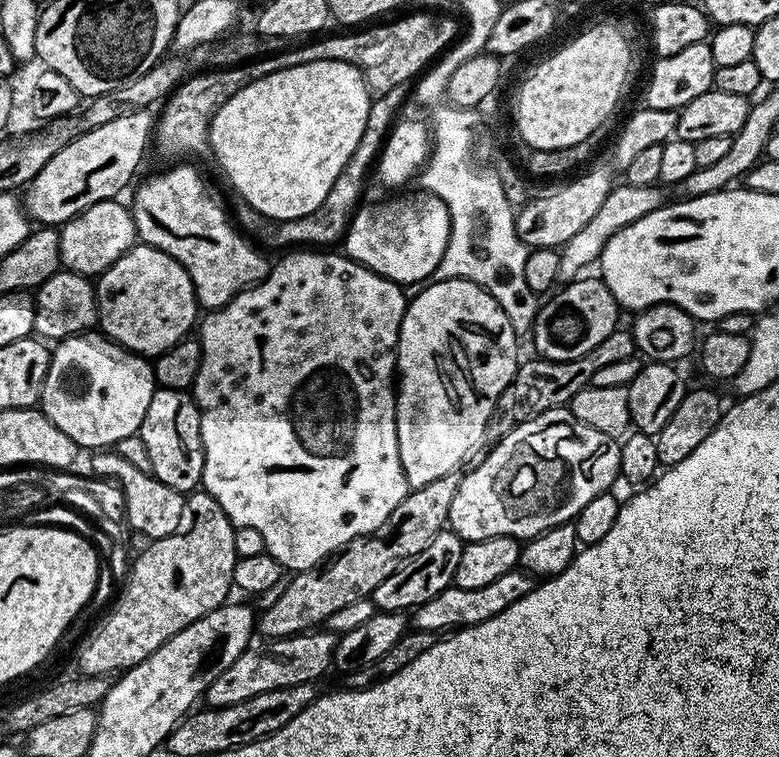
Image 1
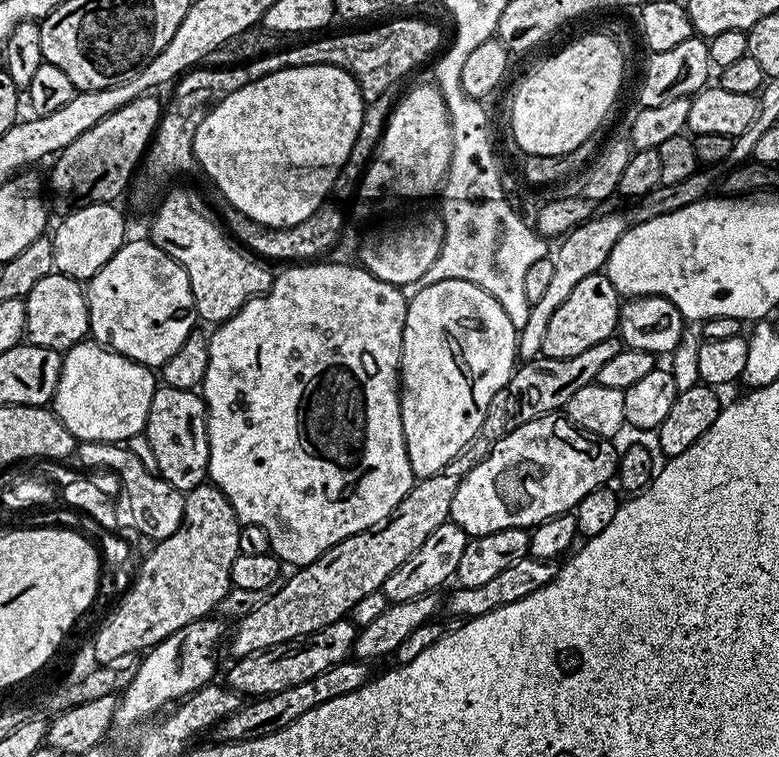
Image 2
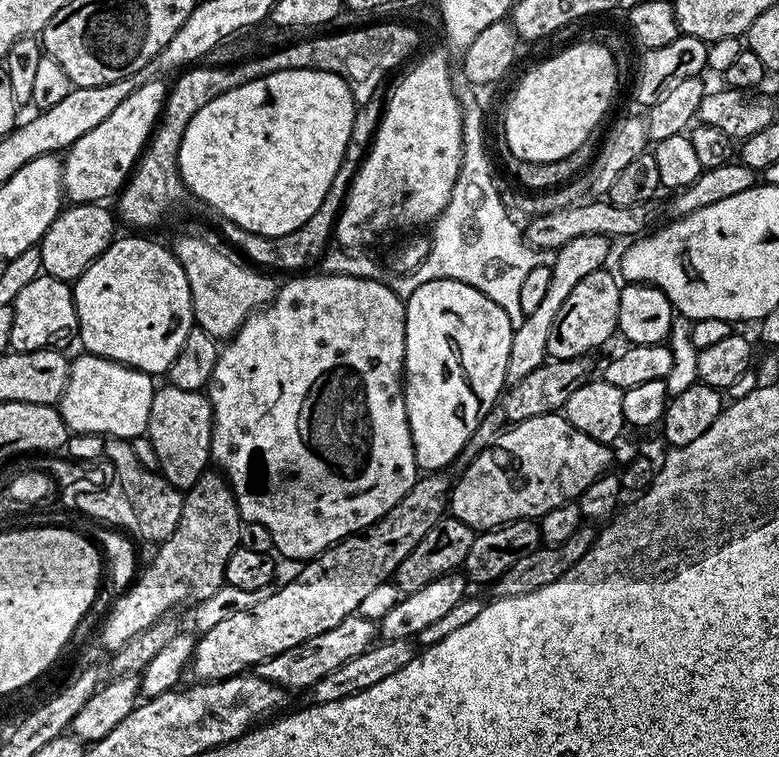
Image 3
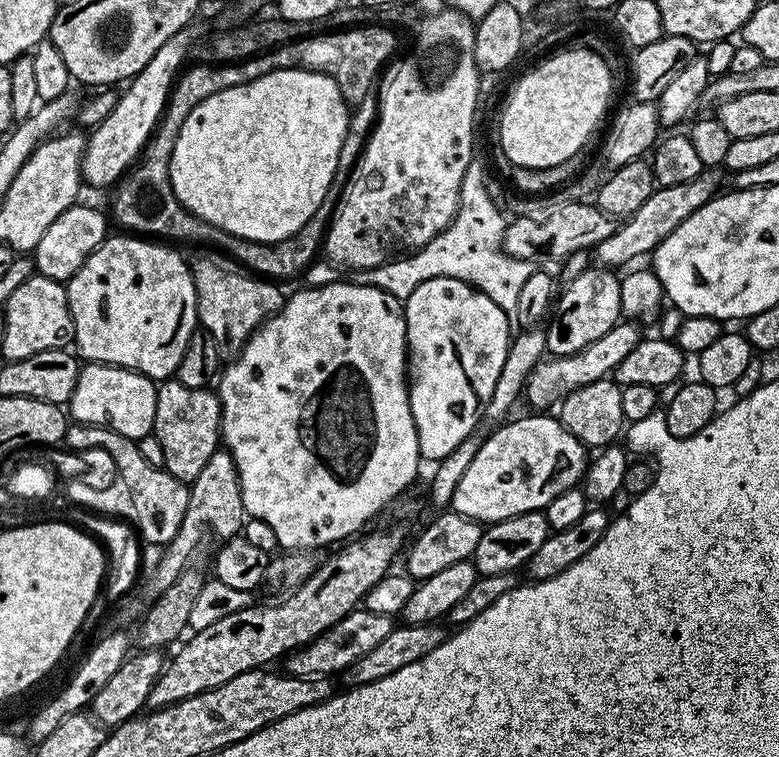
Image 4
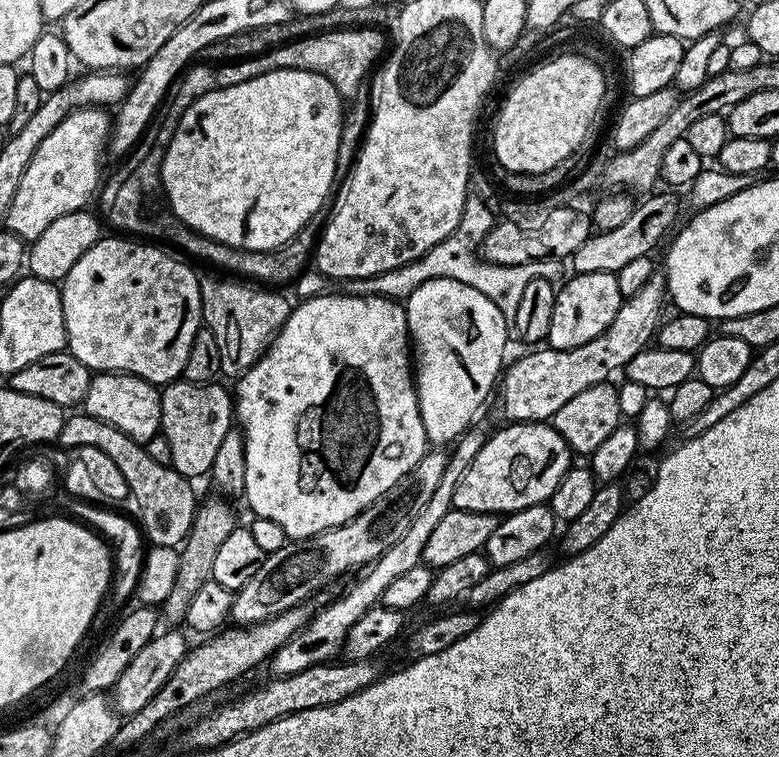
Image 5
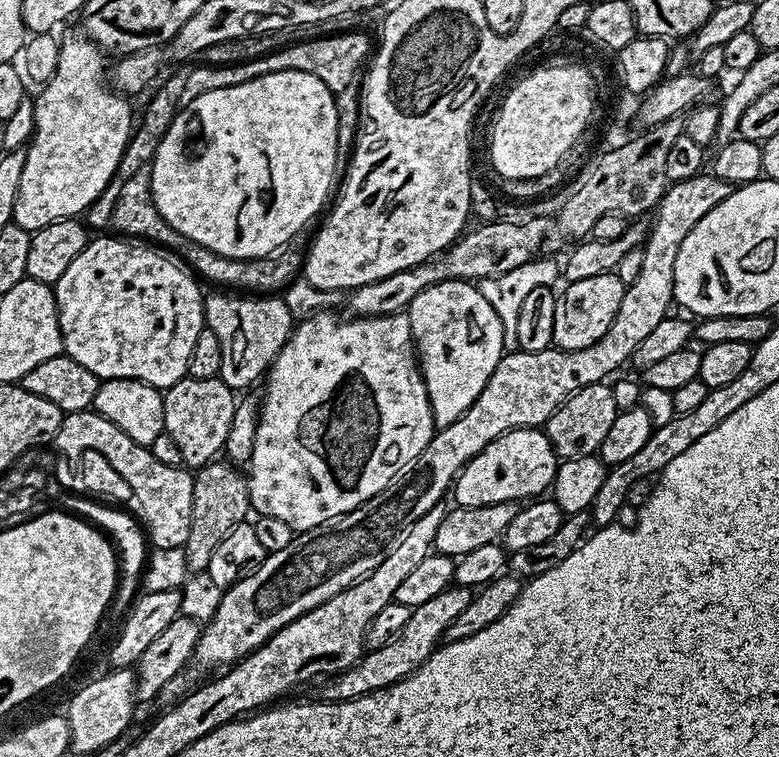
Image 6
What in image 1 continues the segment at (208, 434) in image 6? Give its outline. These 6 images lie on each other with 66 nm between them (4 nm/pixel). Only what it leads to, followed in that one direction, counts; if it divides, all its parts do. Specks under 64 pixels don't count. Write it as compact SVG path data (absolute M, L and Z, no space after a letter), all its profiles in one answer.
M157 387L156 393L150 398L146 418L142 418L142 426L138 435L150 453L151 473L158 478L158 482L166 482L166 486L170 486L170 490L178 490L185 494L191 494L201 487L204 478L202 426L200 425L200 407L196 404L191 391L179 392L178 390Z

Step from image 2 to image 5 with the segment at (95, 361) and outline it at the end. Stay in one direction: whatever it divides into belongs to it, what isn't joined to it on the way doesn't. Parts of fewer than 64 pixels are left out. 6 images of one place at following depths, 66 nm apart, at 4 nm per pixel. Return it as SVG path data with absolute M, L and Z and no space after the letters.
M102 372L93 375L86 390L82 405L83 415L93 416L134 438L140 444L147 444L160 431L162 406L157 385L144 380L141 376L129 376L122 372Z

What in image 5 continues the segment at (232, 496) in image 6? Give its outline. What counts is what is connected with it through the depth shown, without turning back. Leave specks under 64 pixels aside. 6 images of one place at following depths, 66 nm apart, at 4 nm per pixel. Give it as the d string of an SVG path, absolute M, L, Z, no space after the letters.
M215 498L208 500L197 507L192 525L188 531L188 536L183 544L179 545L178 551L178 574L174 578L174 586L170 589L170 595L162 605L162 620L168 626L180 626L185 623L185 616L194 602L195 595L198 594L203 584L212 578L214 570L214 558L218 555L218 549L221 548L222 542L230 538L232 531L238 527L236 512L231 508L229 501L224 498Z

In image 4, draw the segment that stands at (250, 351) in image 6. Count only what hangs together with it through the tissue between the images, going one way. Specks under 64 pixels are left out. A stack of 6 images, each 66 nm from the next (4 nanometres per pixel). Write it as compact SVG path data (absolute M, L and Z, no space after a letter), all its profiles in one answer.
M204 256L201 260L193 259L190 267L196 287L196 319L199 327L212 335L220 347L221 357L235 358L257 328L284 307L286 292L280 289L283 287L279 283L268 278L257 278L224 260L211 260Z

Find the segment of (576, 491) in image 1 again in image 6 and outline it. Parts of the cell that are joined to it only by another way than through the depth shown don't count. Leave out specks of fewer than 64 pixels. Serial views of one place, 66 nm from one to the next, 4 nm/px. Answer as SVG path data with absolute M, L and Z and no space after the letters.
M516 428L512 432L503 432L494 442L487 444L479 454L460 471L456 477L454 493L455 503L462 508L470 506L494 506L498 502L528 502L540 498L551 489L552 479L556 477L558 457L552 443L548 440L547 431L540 428Z

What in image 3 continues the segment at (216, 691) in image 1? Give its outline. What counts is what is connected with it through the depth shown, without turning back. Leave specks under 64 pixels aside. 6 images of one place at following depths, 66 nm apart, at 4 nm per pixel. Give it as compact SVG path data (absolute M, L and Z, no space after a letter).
M353 614L342 618L338 626L333 626L323 634L318 634L310 638L308 643L300 643L298 646L284 650L282 654L275 655L274 658L267 659L266 662L257 664L254 672L266 681L282 685L289 690L305 689L308 684L318 682L318 678L323 678L325 674L330 674L330 670L338 670L342 662L350 662L358 658L367 648L372 647L378 636L378 624L375 620Z

